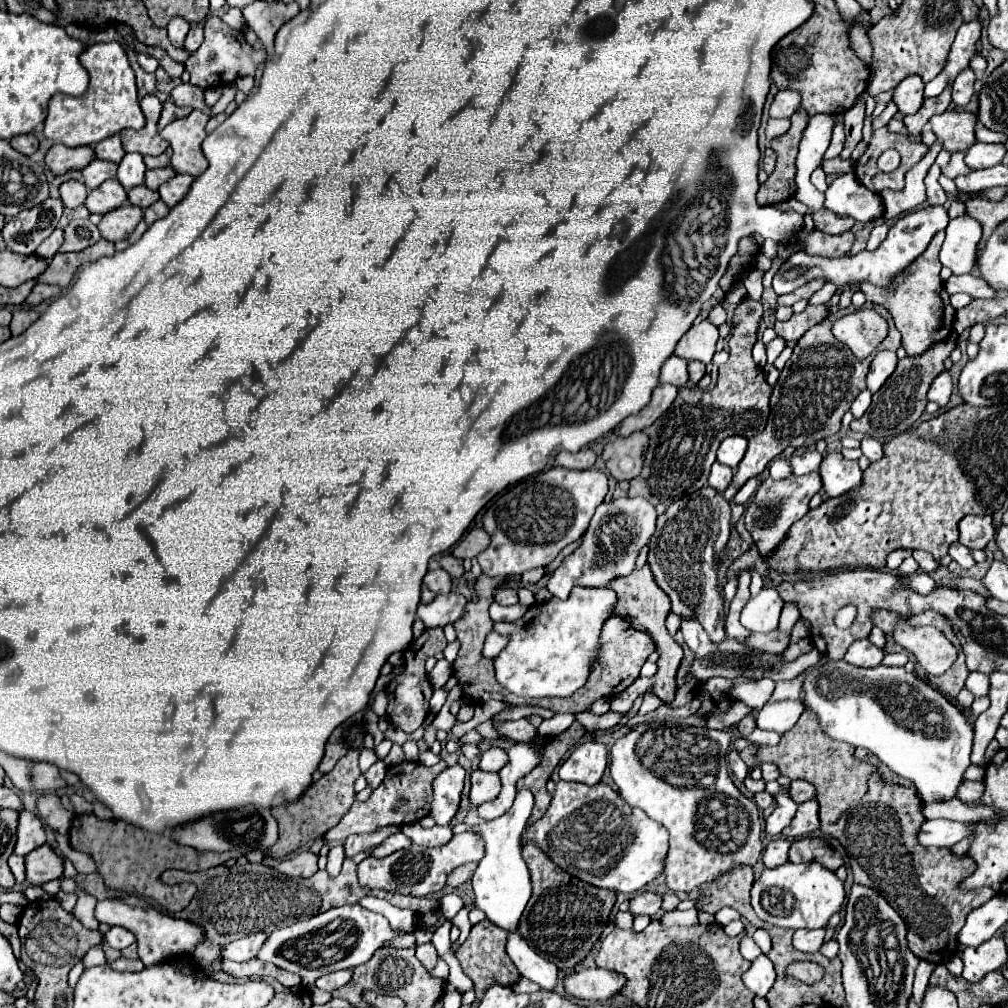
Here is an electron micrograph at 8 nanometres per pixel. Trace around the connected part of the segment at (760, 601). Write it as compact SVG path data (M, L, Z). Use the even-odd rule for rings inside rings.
M763 588L755 598L749 598L741 612L741 624L751 632L771 632L777 628L783 600L775 588Z

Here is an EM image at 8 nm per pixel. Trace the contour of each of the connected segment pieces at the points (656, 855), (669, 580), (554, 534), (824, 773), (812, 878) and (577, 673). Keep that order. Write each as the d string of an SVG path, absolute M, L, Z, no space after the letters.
M559 780L549 810L523 832L521 844L537 844L561 870L587 884L629 894L653 882L663 870L667 840L669 834L659 822L629 806L607 784L585 786Z
M703 486L685 502L673 502L657 516L657 530L649 540L649 566L657 584L667 592L673 612L679 616L695 616L713 642L725 638L723 630L723 600L717 590L717 560L729 540L731 504L725 498Z
M553 466L547 472L529 476L505 492L501 492L483 514L483 528L491 536L491 544L477 560L485 576L521 574L535 566L549 566L557 554L571 542L575 542L595 508L607 494L609 478L599 470L567 470Z
M805 710L799 716L797 724L781 736L781 742L777 746L759 746L757 760L773 762L781 770L781 774L789 776L791 780L801 778L817 788L821 830L837 838L841 846L847 850L849 866L853 870L855 882L881 892L881 896L889 900L889 904L897 910L897 914L907 924L909 930L907 940L913 954L933 964L947 962L957 952L957 944L959 944L957 934L963 928L967 914L983 906L989 898L995 896L995 892L991 888L979 888L975 890L975 900L973 900L971 892L957 890L957 884L975 870L975 860L969 854L957 856L951 852L951 848L925 848L919 844L917 834L919 834L919 826L925 822L925 816L917 790L893 782L885 782L873 764L855 758L853 746L831 740L827 734L823 734L817 720L813 718L813 712L809 710Z
M817 862L765 868L751 890L751 906L757 916L769 924L785 928L823 928L833 914L837 914L845 900L843 882Z
M573 588L565 602L551 598L545 604L531 606L529 612L515 622L494 623L493 630L509 638L507 646L493 658L497 682L509 692L525 698L568 697L575 694L587 682L591 668L597 662L601 650L601 626L613 614L615 602L617 596L609 588Z

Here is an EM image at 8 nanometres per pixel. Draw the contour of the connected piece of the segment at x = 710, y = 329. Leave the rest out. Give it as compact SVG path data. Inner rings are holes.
M701 320L693 324L685 336L677 342L675 354L685 358L685 360L701 360L709 364L715 354L715 344L717 344L719 332L717 326L711 324L709 320Z

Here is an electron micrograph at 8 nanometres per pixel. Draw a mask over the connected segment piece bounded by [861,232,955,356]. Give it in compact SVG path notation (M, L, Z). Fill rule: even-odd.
M937 232L927 246L927 250L905 270L901 272L891 288L877 288L871 284L861 284L861 290L865 292L867 300L873 304L881 304L889 310L893 316L893 322L897 330L903 336L903 346L909 356L923 354L933 342L943 340L951 334L953 326L953 314L955 310L949 304L949 294L943 288L943 282L939 278L941 262L939 262L939 250L943 244L943 236Z

